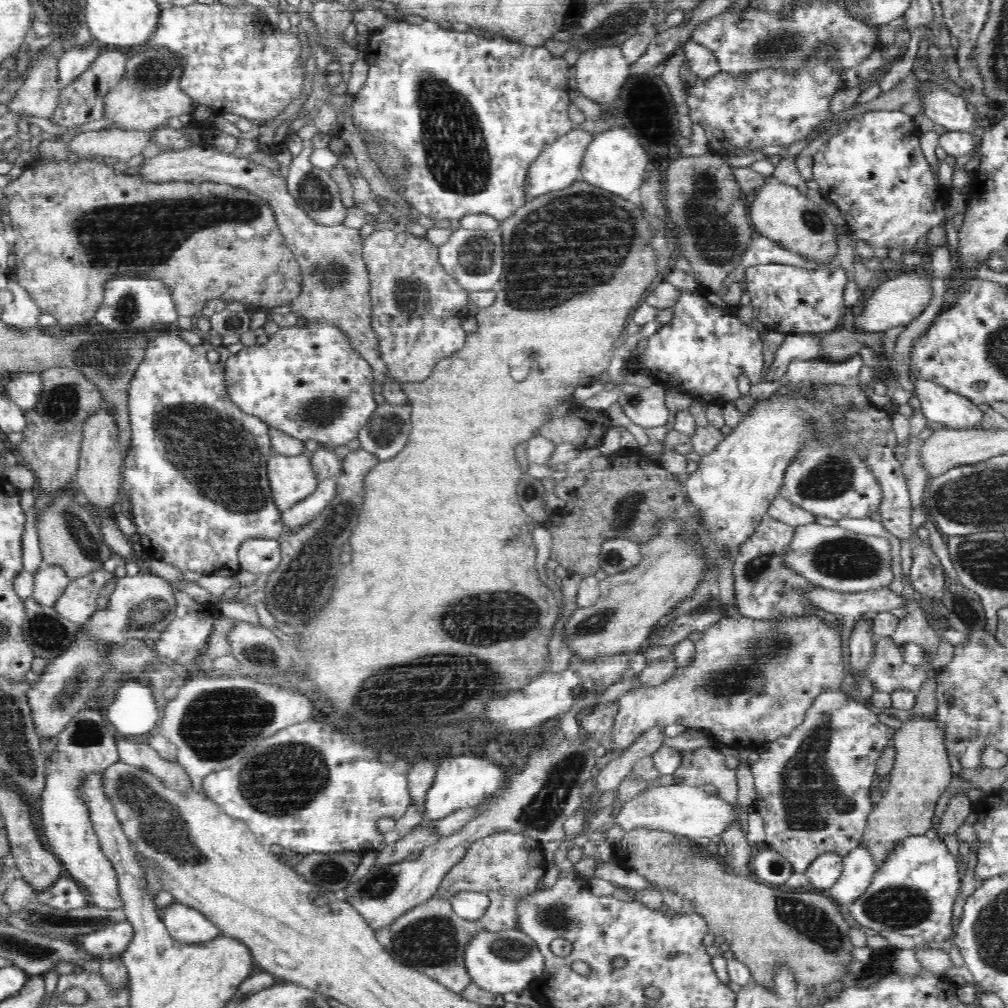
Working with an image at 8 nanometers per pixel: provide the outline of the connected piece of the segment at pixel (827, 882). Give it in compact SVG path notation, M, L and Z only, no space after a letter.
M827 852L812 861L806 877L815 889L832 889L843 872L843 856Z

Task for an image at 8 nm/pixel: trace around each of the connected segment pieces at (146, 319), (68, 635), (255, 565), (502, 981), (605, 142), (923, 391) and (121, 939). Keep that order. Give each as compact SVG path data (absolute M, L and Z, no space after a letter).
M116 275L105 282L102 304L96 311L96 320L108 330L142 330L153 333L160 324L170 324L178 320L176 303L172 291L160 279L138 275Z
M34 597L25 598L26 618L22 634L34 656L57 657L81 631L81 625L59 615L54 608L38 604Z
M250 538L237 548L241 570L252 574L272 573L281 563L279 540L272 538Z
M518 928L496 933L481 931L466 948L464 963L473 982L496 995L528 988L534 979L541 976L545 966L538 944Z
M613 125L607 131L594 134L594 138L588 144L584 158L582 158L580 179L592 187L600 188L603 191L608 190L608 192L618 194L628 200L628 198L636 196L639 189L645 184L646 168L648 168L648 156L642 149L642 144L626 128Z
M917 380L915 386L916 397L922 405L921 412L928 421L944 425L944 429L949 430L982 430L981 423L984 421L985 412L978 410L978 407L968 398L944 389L942 385L932 380Z
M120 921L103 930L84 935L81 946L86 954L95 958L120 956L133 940L133 927L126 921Z

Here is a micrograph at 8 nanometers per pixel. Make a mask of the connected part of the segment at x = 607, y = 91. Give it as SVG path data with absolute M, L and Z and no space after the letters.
M600 47L581 54L575 62L577 88L598 104L612 104L630 76L630 63L620 47Z

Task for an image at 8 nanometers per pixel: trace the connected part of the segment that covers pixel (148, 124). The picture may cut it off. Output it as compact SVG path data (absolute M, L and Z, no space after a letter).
M148 42L144 44L146 51L130 54L122 80L109 90L104 98L103 118L112 120L112 126L120 130L153 130L167 123L173 116L191 118L196 108L190 96L184 94L179 87L179 80L183 71L183 60L166 48L148 49Z

